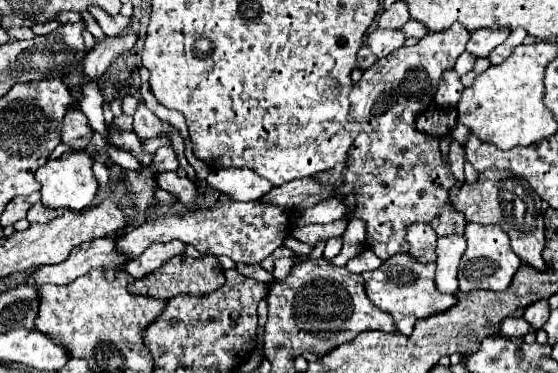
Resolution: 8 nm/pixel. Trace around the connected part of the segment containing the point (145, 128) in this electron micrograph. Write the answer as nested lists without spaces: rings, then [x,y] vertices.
[[[136,93],[136,97],[140,99],[138,111],[134,115],[134,133],[140,139],[152,139],[152,137],[160,137],[160,135],[168,135],[170,143],[174,145],[174,149],[178,149],[178,155],[184,155],[184,139],[180,137],[180,131],[176,127],[172,127],[168,121],[160,121],[142,101],[140,93]]]

